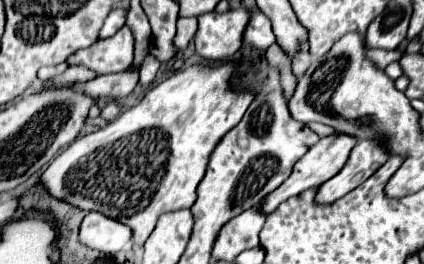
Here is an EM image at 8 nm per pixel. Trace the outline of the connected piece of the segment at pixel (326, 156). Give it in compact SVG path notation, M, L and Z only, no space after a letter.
M334 133L334 135L326 137L326 139L320 139L320 141L296 163L292 175L284 181L284 185L280 185L276 191L272 191L270 195L266 195L266 197L262 199L260 213L270 215L270 213L276 211L276 207L278 207L280 203L284 203L286 199L290 199L290 197L294 197L294 195L300 195L300 193L306 191L306 189L314 189L314 187L322 185L324 181L328 181L330 177L334 177L334 175L340 171L340 167L346 163L348 153L350 153L350 149L352 149L354 145L356 145L356 139L354 139L354 137L338 135L338 133Z

